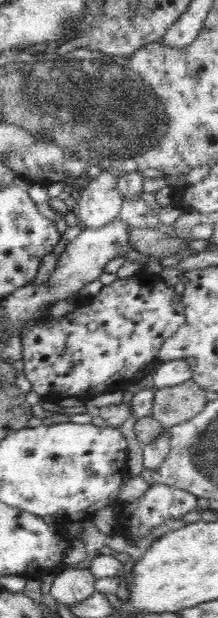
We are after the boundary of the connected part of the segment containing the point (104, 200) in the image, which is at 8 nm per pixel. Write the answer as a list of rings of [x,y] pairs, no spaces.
[[[102,172],[77,194],[72,211],[89,229],[101,229],[119,217],[124,199],[116,188],[117,176]]]

